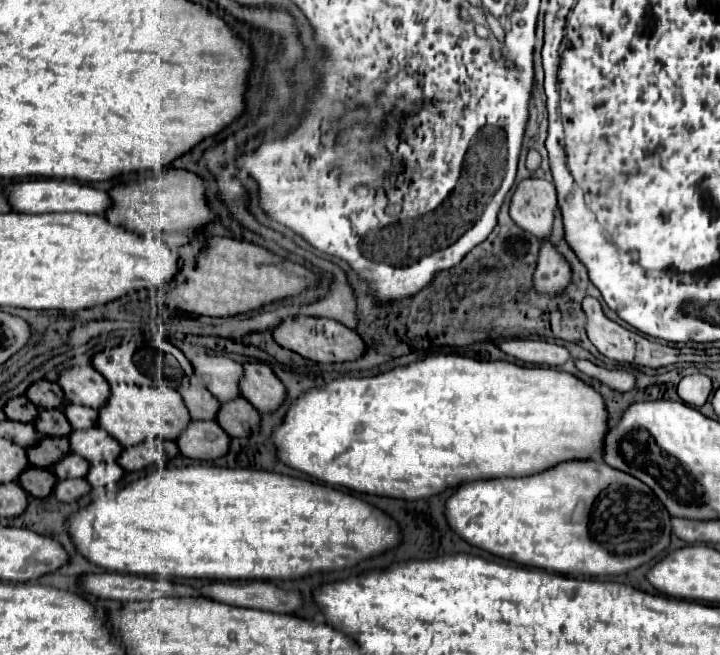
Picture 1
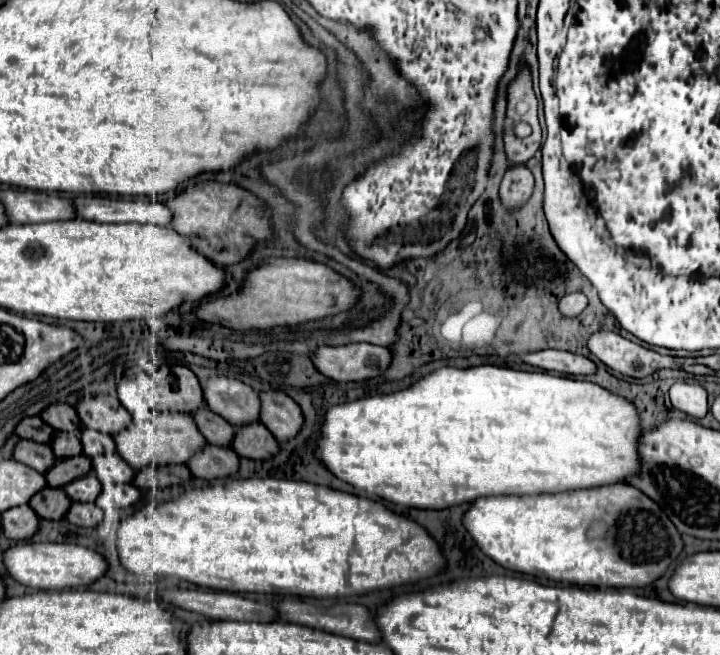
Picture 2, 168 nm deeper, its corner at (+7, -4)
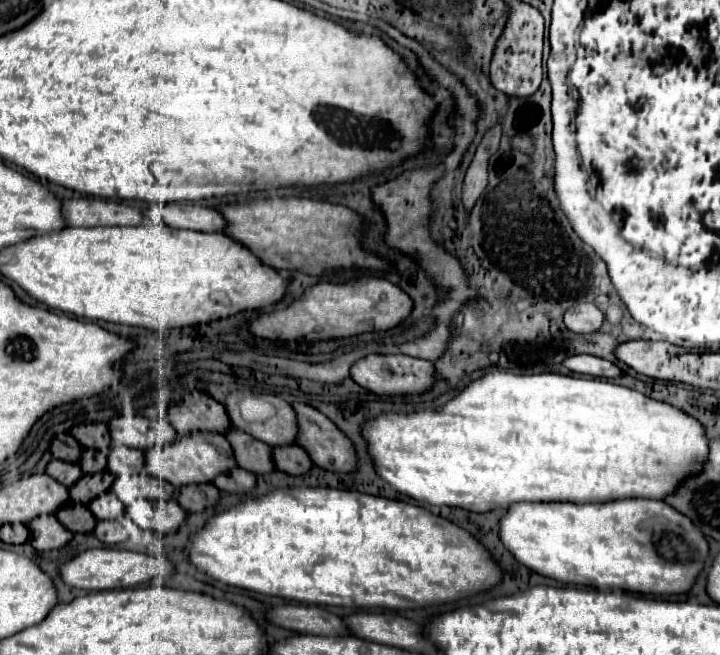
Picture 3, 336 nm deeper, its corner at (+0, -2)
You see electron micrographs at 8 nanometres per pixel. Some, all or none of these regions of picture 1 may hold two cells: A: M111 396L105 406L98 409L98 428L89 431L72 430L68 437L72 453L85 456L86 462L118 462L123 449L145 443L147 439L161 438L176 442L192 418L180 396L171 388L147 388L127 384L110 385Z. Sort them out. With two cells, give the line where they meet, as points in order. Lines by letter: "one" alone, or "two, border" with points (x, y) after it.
A: two, border (99, 427), (102, 427), (116, 439), (123, 448)

